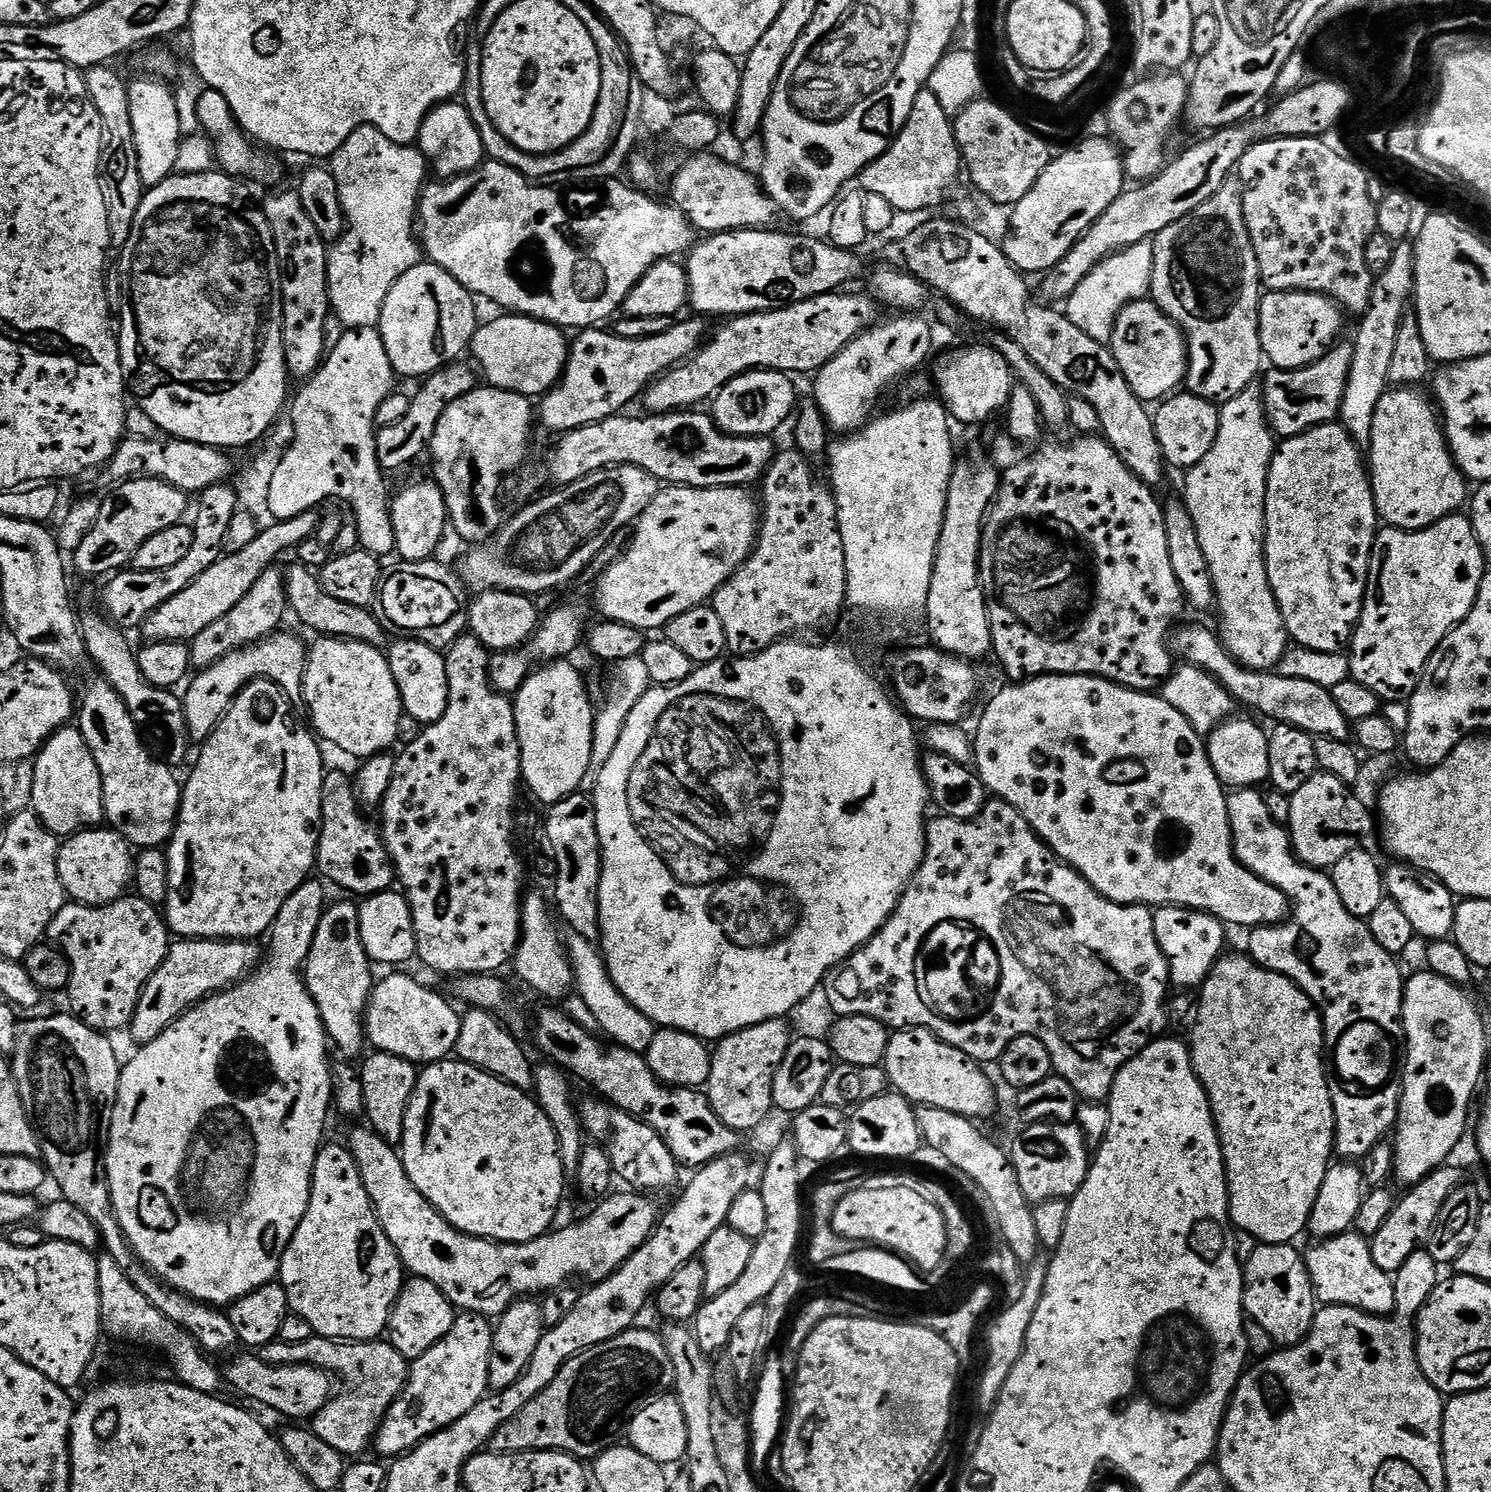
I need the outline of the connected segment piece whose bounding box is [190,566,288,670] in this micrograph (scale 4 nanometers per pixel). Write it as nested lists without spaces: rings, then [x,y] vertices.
[[[276,566],[266,569],[261,578],[254,582],[249,594],[246,594],[230,613],[224,614],[213,625],[206,626],[206,629],[191,641],[192,665],[195,669],[208,668],[222,657],[273,635],[283,625],[281,622],[288,614],[288,595],[283,571],[278,569]]]

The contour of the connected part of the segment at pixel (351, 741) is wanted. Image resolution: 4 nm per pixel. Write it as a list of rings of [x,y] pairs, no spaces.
[[[320,638],[315,642],[316,645],[308,648],[308,665],[304,671],[302,693],[302,701],[304,700],[309,714],[312,715],[311,727],[315,735],[321,741],[329,740],[348,756],[369,758],[387,753],[391,744],[400,736],[400,723],[405,723],[406,720],[402,698],[398,694],[398,682],[394,682],[387,655],[379,648],[353,640]]]

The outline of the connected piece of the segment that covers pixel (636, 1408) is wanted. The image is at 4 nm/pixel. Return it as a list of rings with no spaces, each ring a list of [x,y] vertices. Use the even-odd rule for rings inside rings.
[[[633,1326],[627,1332],[618,1334],[618,1338],[602,1342],[564,1361],[554,1382],[550,1382],[550,1386],[546,1386],[546,1390],[542,1390],[534,1402],[522,1406],[522,1410],[518,1410],[510,1422],[498,1426],[490,1445],[491,1451],[502,1456],[515,1452],[568,1452],[588,1462],[602,1455],[607,1448],[617,1447],[625,1435],[628,1423],[648,1403],[665,1395],[674,1385],[674,1362],[670,1362],[670,1354],[666,1354],[663,1339],[657,1333],[655,1336],[640,1327]]]

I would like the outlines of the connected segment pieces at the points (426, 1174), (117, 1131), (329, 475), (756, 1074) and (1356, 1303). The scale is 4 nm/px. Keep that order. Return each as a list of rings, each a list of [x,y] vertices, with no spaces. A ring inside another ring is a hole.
[[[459,1058],[427,1065],[419,1073],[406,1110],[402,1159],[410,1182],[459,1232],[468,1236],[525,1244],[545,1235],[555,1225],[552,1223],[564,1196],[566,1173],[550,1118],[529,1093]]]
[[[319,879],[305,880],[301,888],[286,898],[286,906],[282,906],[280,917],[270,929],[272,945],[266,948],[266,955],[259,967],[239,984],[233,984],[225,992],[208,996],[189,1008],[166,1031],[158,1034],[154,1042],[143,1045],[137,1051],[140,1053],[120,1070],[118,1098],[110,1122],[106,1158],[112,1210],[141,1264],[171,1288],[177,1288],[185,1296],[192,1296],[204,1304],[230,1306],[238,1298],[258,1290],[258,1286],[273,1283],[280,1274],[282,1254],[286,1246],[290,1246],[290,1238],[294,1238],[294,1230],[298,1230],[310,1202],[314,1162],[325,1143],[324,1127],[328,1124],[328,1112],[330,1116],[332,1108],[332,1070],[328,1060],[330,1041],[318,1014],[318,1006],[304,985],[303,973],[310,946],[314,946],[314,934],[318,934],[318,922],[322,922],[324,917],[326,901],[323,887],[325,885]]]
[[[352,330],[344,336],[336,345],[331,345],[330,351],[325,355],[324,362],[321,364],[319,370],[314,373],[313,376],[308,377],[307,380],[303,381],[300,393],[295,396],[290,404],[290,411],[294,420],[294,440],[287,449],[283,451],[283,456],[278,465],[278,468],[274,472],[274,478],[271,479],[270,483],[270,509],[271,513],[274,514],[274,518],[277,520],[289,520],[290,518],[298,518],[298,514],[303,512],[313,511],[317,507],[316,505],[316,492],[324,500],[345,500],[346,503],[352,507],[354,517],[354,523],[358,534],[360,535],[360,548],[365,552],[369,552],[371,556],[377,558],[385,558],[384,556],[392,556],[396,550],[396,543],[394,542],[394,526],[392,525],[392,509],[390,507],[390,491],[388,492],[388,484],[386,479],[386,473],[381,468],[378,462],[378,454],[376,453],[376,433],[378,431],[376,426],[376,411],[378,406],[382,406],[382,402],[386,402],[386,398],[391,392],[397,391],[398,388],[398,377],[392,368],[390,358],[386,354],[386,346],[378,343],[377,337],[368,330]]]
[[[787,1019],[767,1020],[741,1032],[731,1032],[711,1049],[712,1065],[710,1066],[709,1080],[706,1085],[706,1095],[714,1114],[726,1126],[730,1126],[738,1134],[744,1134],[751,1128],[756,1128],[768,1116],[768,1111],[773,1111],[772,1091],[774,1090],[774,1074],[778,1066],[782,1066],[782,1058],[786,1058],[788,1045],[792,1043],[793,1033],[788,1033]]]
[[[1345,1234],[1313,1243],[1313,1248],[1306,1252],[1308,1273],[1312,1279],[1312,1289],[1316,1292],[1321,1305],[1341,1304],[1347,1308],[1357,1308],[1371,1316],[1391,1317],[1396,1311],[1394,1306],[1393,1277],[1378,1270],[1374,1262],[1372,1245],[1359,1234]]]

